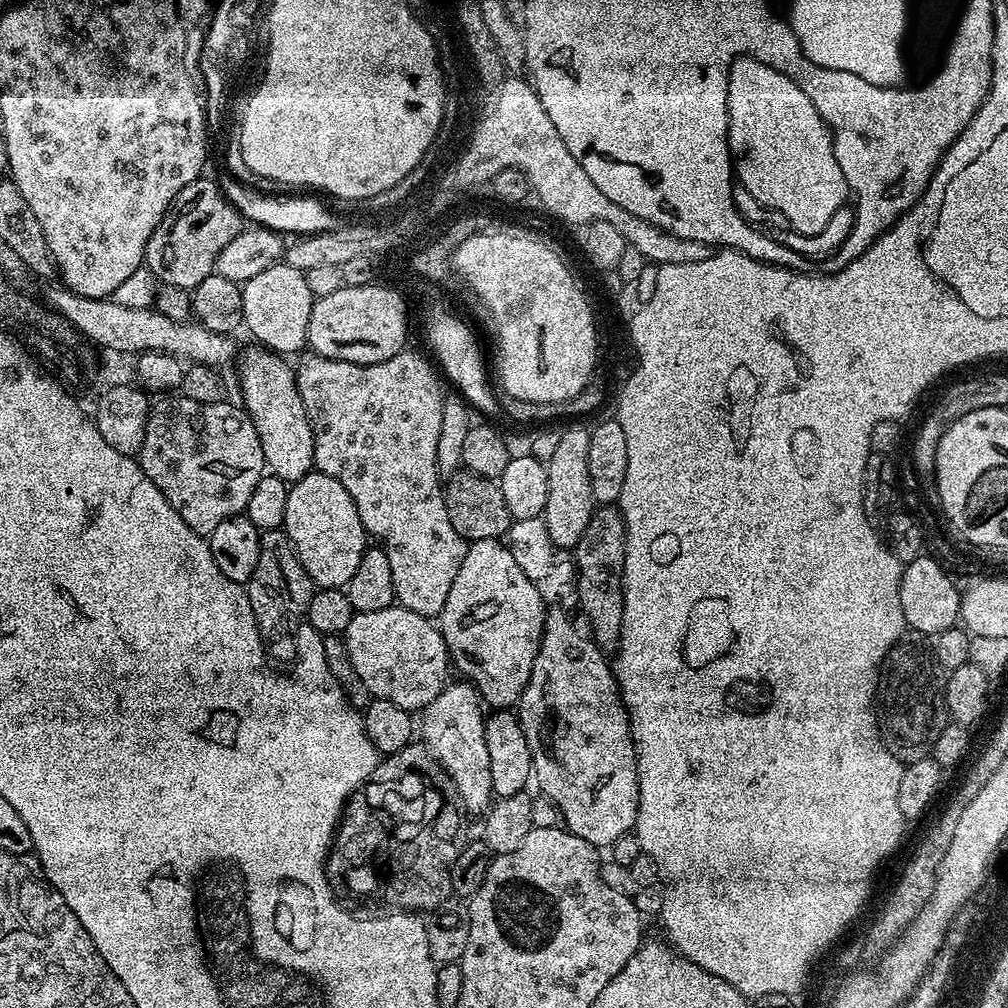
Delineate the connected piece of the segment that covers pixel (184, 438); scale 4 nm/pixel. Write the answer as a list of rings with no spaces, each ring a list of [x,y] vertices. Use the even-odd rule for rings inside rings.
[[[183,394],[157,400],[148,410],[146,438],[138,453],[140,468],[162,490],[182,522],[207,538],[214,526],[247,509],[254,486],[266,474],[258,430],[243,407],[235,408],[231,402],[203,404]]]

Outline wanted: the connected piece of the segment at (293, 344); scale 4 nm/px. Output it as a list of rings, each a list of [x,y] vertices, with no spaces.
[[[281,262],[270,266],[270,270],[262,270],[262,274],[250,278],[242,287],[243,327],[256,339],[253,341],[277,354],[299,353],[308,342],[310,310],[314,303],[304,273]]]

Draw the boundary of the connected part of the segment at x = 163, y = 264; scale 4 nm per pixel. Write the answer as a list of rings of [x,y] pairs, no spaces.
[[[201,178],[190,182],[169,206],[167,214],[158,222],[146,246],[144,264],[161,285],[181,290],[191,290],[202,278],[216,271],[218,254],[246,226],[238,209],[224,196],[215,179]]]

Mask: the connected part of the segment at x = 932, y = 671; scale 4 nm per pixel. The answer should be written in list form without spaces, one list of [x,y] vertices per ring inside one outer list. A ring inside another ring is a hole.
[[[901,639],[893,648],[889,648],[880,668],[880,679],[876,682],[876,702],[874,707],[876,710],[876,724],[880,728],[880,737],[886,746],[886,750],[890,754],[894,754],[894,758],[898,758],[901,764],[905,766],[916,763],[920,759],[926,759],[930,756],[934,742],[938,742],[938,734],[942,734],[942,730],[950,720],[948,707],[946,706],[946,698],[944,697],[944,681],[946,679],[945,669],[941,668],[939,662],[936,661],[936,658],[932,655],[931,651],[929,651],[925,645],[923,648],[923,646],[919,644],[919,642],[921,643],[919,639],[916,640]]]

